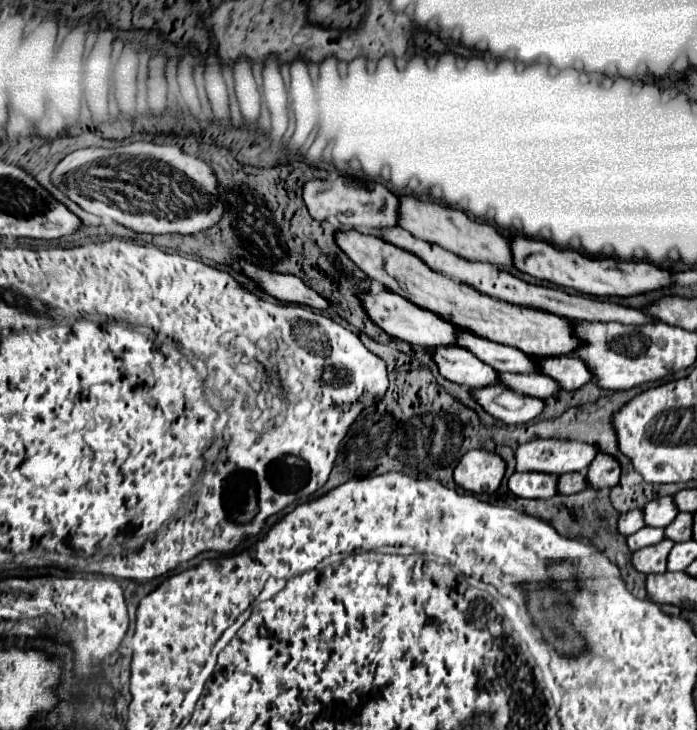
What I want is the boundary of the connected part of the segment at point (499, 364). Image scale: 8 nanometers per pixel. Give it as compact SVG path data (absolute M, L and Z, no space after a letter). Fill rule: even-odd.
M462 332L458 346L472 352L478 360L486 362L496 372L520 372L520 374L522 372L538 372L534 360L530 356L526 356L524 352L520 352L512 346L490 342L486 338L474 336L470 332Z

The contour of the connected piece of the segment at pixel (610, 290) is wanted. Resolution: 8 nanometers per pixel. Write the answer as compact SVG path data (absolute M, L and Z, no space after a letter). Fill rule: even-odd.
M526 236L510 238L510 250L514 252L514 266L520 272L592 296L634 296L634 294L668 286L672 276L672 272L660 270L650 262L620 262L616 258L588 258L582 252L560 250L544 240L532 240Z

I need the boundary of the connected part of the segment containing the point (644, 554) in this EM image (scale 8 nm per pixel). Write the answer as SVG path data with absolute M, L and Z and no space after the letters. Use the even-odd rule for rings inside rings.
M662 540L654 546L640 548L632 554L630 564L642 574L664 574L666 572L666 558L668 558L668 552L672 546L674 546L674 542Z

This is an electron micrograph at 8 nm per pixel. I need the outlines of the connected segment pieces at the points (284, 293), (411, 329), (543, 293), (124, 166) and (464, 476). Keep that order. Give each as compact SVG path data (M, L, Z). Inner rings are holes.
M238 260L240 270L246 278L250 278L262 292L274 296L280 302L296 302L306 304L310 308L330 308L330 302L318 296L312 288L308 288L300 278L280 272L266 272L266 268L258 268L250 264L250 260Z
M364 292L362 296L358 296L362 300L362 308L366 308L366 314L370 316L370 320L374 320L374 324L378 324L386 334L410 342L414 346L422 346L422 348L434 348L434 346L450 346L456 342L456 332L460 330L454 324L446 324L446 320L434 316L432 312L426 312L418 306L414 306L412 302L408 302L406 298L392 294L392 292Z
M400 226L394 228L382 228L380 230L380 238L404 248L412 254L416 254L420 260L424 260L432 270L446 274L452 280L464 282L472 288L476 288L482 294L488 294L496 300L504 300L510 304L518 304L518 306L526 306L526 308L534 308L534 310L544 310L550 314L556 314L560 318L568 318L568 320L594 320L594 322L620 322L620 324L646 324L646 322L654 322L650 316L646 316L642 310L638 308L626 308L620 304L612 304L612 302L598 302L594 298L582 296L582 294L568 294L562 288L548 288L548 286L536 286L536 284L528 284L516 276L512 276L506 270L500 270L494 264L486 264L486 262L470 262L470 260L462 260L460 256L454 256L454 252L446 252L446 248L438 248L438 244L430 244L426 240L418 240L416 236L412 236L410 232L406 232Z
M140 140L116 148L80 148L54 168L52 184L86 212L146 234L196 234L214 226L224 210L210 164L184 154L178 144Z
M470 450L454 468L454 482L472 494L494 494L504 478L506 462L486 450Z

